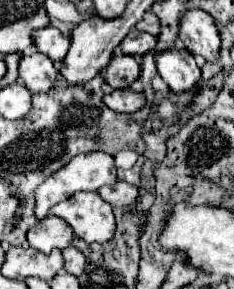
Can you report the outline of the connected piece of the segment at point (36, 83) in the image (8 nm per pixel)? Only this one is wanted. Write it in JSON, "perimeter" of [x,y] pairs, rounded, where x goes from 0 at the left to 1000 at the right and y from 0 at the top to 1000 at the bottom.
{"perimeter":[[[137,176],[85,204],[85,273],[128,322],[197,322],[231,301],[248,253],[231,239],[231,218],[188,183]]]}

